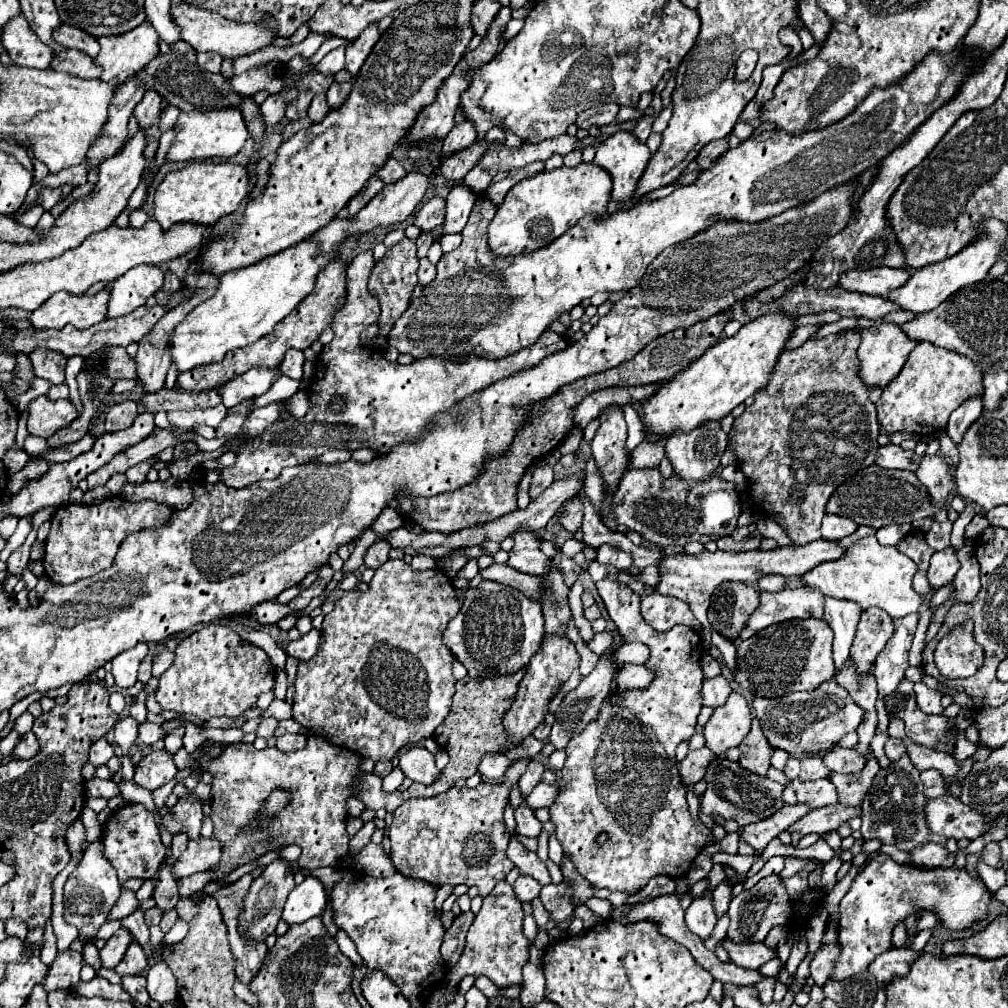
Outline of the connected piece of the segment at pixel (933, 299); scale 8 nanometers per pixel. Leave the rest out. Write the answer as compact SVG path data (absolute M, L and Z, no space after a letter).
M988 219L986 221L986 235L982 235L982 239L976 239L974 243L970 243L970 247L966 247L966 251L960 251L958 255L944 259L942 263L934 263L934 267L922 267L922 269L912 271L910 279L902 287L890 291L886 295L886 299L896 303L900 309L912 311L916 315L936 309L942 301L946 301L960 287L978 283L988 275L988 269L996 263L998 255L1002 253L1004 237L1006 237L1006 225L998 223L998 219Z

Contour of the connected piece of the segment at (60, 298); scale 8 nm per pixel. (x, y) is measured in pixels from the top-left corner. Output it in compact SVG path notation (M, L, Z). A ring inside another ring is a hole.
M108 289L96 295L54 293L38 311L32 311L30 325L34 329L62 329L66 325L86 329L106 319L106 307Z

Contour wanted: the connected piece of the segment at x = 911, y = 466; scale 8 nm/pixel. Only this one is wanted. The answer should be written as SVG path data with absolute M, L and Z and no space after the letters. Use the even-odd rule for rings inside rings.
M888 443L878 447L876 455L876 465L882 469L906 469L906 471L916 471L918 463L922 457L918 457L914 451L904 451L900 445Z

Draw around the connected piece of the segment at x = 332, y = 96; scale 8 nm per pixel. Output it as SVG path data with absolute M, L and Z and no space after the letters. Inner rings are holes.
M346 81L346 83L332 83L330 85L330 89L326 91L326 99L328 99L328 105L334 109L334 107L340 107L342 103L344 103L344 99L346 99L346 95L350 93L350 87L352 87L352 83L350 81Z

